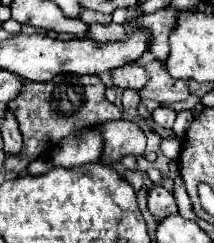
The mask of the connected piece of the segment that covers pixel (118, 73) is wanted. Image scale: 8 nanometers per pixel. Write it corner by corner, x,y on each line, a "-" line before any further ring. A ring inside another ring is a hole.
127,64
127,66
121,66
121,68
115,68
111,70
111,80
113,80
113,86
119,86
119,88
133,88
133,90
141,90
145,86
145,80
147,80
147,72
145,68
141,68
139,64

